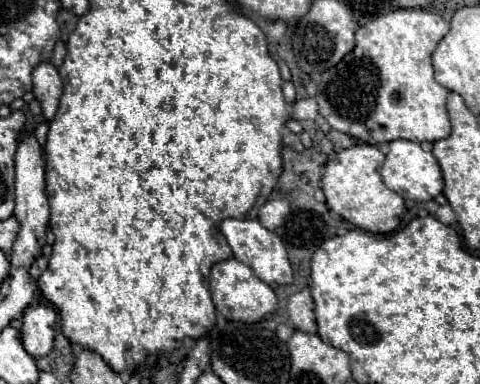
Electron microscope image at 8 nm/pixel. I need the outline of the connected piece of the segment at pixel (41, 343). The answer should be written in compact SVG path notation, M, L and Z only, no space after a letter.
M37 304L23 316L23 346L33 358L47 356L55 340L55 322L57 314L51 306Z

